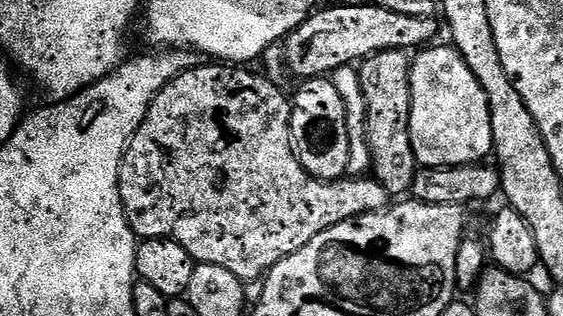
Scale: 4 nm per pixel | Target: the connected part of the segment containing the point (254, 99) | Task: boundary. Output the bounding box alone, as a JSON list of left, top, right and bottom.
[120,65,390,281]

